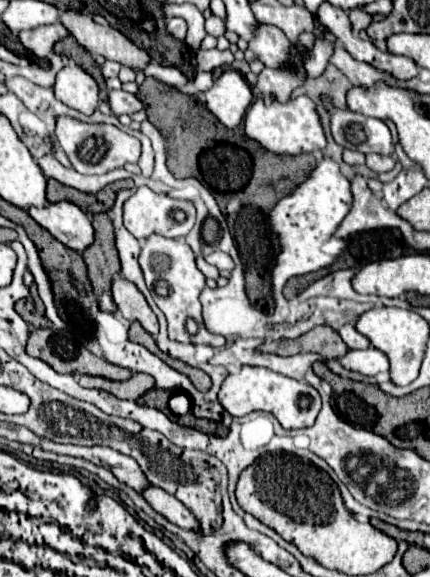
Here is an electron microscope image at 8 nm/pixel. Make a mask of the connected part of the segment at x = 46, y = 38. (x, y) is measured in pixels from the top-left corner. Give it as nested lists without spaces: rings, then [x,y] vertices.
[[[48,24],[48,26],[38,26],[32,30],[24,30],[20,32],[20,42],[38,58],[44,58],[48,52],[52,52],[54,44],[68,36],[68,30],[64,28],[64,24]]]

